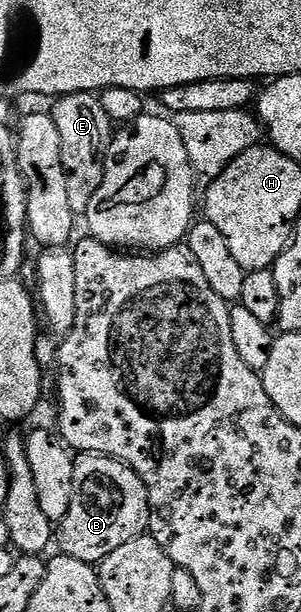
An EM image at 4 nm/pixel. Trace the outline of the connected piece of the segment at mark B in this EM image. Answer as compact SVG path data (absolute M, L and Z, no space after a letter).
M82 452L74 455L73 497L71 510L59 521L55 544L60 555L79 558L79 562L100 565L107 554L127 546L135 538L149 532L149 495L147 486L122 462L110 456Z

